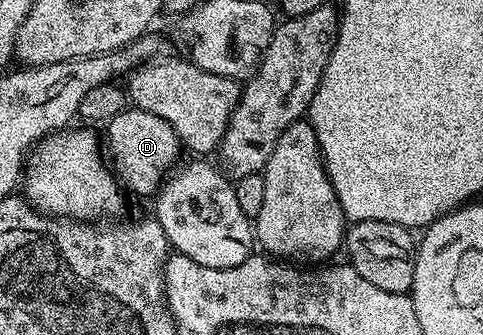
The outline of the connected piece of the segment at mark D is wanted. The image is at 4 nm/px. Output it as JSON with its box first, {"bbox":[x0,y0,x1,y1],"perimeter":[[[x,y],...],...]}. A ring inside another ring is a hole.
{"bbox":[104,106,184,196],"perimeter":[[[136,106],[112,117],[105,124],[104,131],[104,147],[115,176],[127,192],[135,191],[138,195],[153,196],[162,186],[163,180],[175,170],[179,162],[178,154],[184,151],[178,135],[172,125],[164,121],[164,117],[156,117],[156,113],[142,111]]]}

